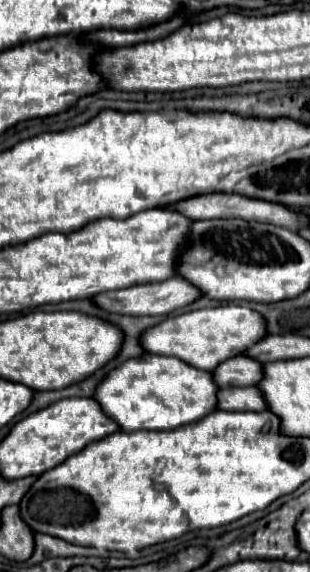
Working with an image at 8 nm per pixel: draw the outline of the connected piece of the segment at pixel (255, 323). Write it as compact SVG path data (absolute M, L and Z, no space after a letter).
M226 305L216 309L198 309L166 319L156 327L150 327L142 335L142 347L148 353L174 355L186 363L192 363L194 367L198 365L198 369L214 371L222 361L242 355L250 345L266 337L268 335L266 327L268 327L266 319L258 311L248 307Z

